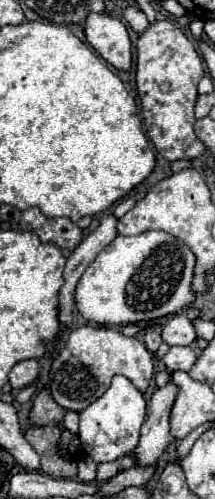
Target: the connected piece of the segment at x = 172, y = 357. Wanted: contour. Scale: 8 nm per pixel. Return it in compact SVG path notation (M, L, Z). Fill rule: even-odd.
M170 346L162 362L166 364L168 372L176 372L176 370L188 372L196 362L196 352L190 346Z

